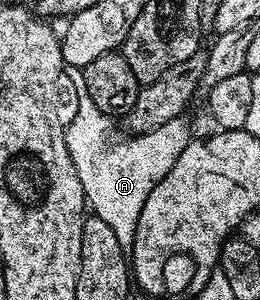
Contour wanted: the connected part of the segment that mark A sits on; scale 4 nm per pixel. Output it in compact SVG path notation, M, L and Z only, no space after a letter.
M81 90L77 94L77 114L73 114L73 122L69 122L65 134L69 158L73 158L90 211L112 227L124 250L130 249L136 236L137 218L150 190L173 168L181 150L192 139L193 132L187 129L185 121L170 120L165 126L157 126L157 130L127 134L124 140L116 142L111 138L112 121L97 110L87 92Z

